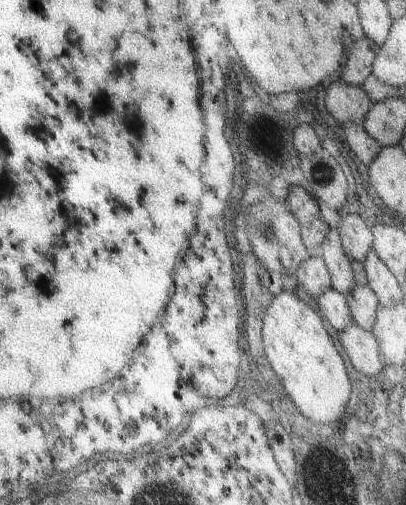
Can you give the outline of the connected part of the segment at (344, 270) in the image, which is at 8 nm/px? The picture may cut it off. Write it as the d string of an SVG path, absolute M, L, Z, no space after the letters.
M329 227L326 238L319 244L321 259L327 268L331 288L340 294L348 294L354 286L350 259L342 250L337 229Z

